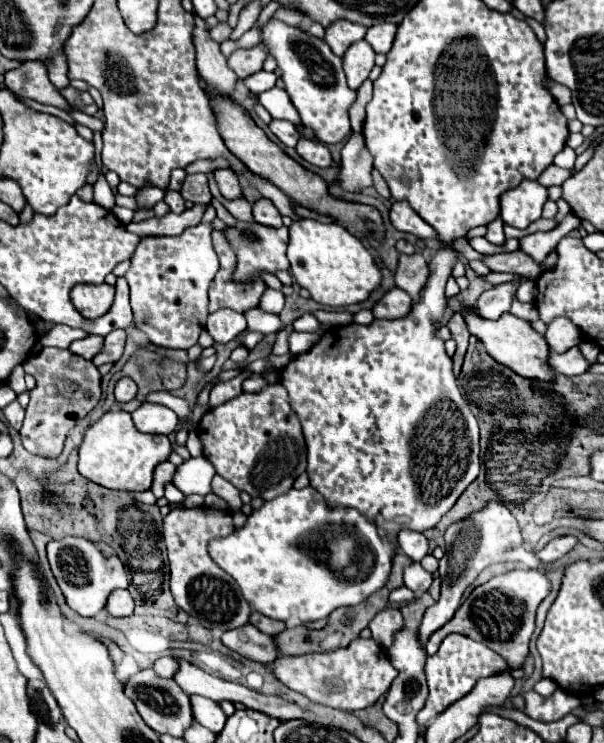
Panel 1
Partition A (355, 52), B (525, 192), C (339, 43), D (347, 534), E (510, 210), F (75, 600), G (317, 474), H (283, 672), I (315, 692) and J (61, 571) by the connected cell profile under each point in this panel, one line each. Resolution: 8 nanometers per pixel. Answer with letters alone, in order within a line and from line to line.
A
B E
C
D
F J
G
H I

